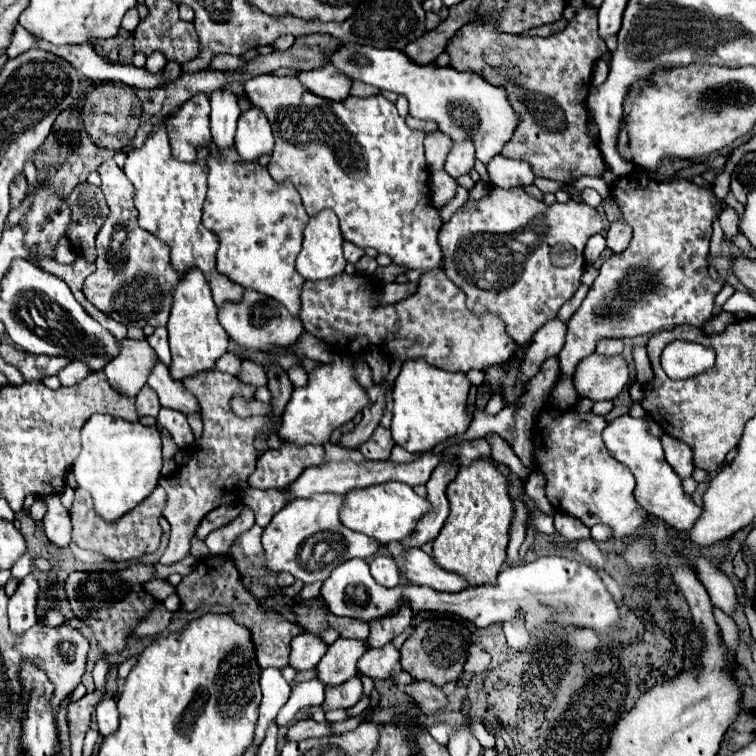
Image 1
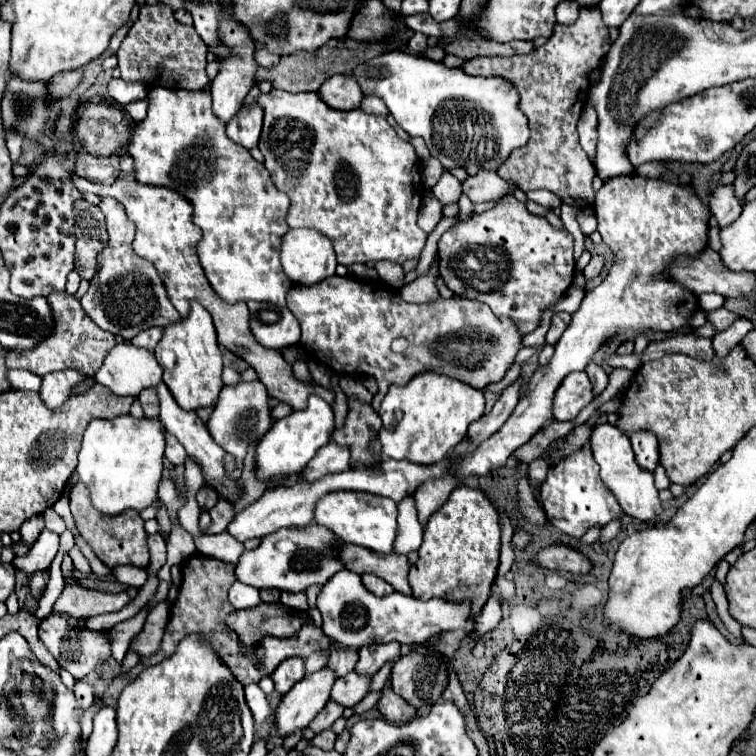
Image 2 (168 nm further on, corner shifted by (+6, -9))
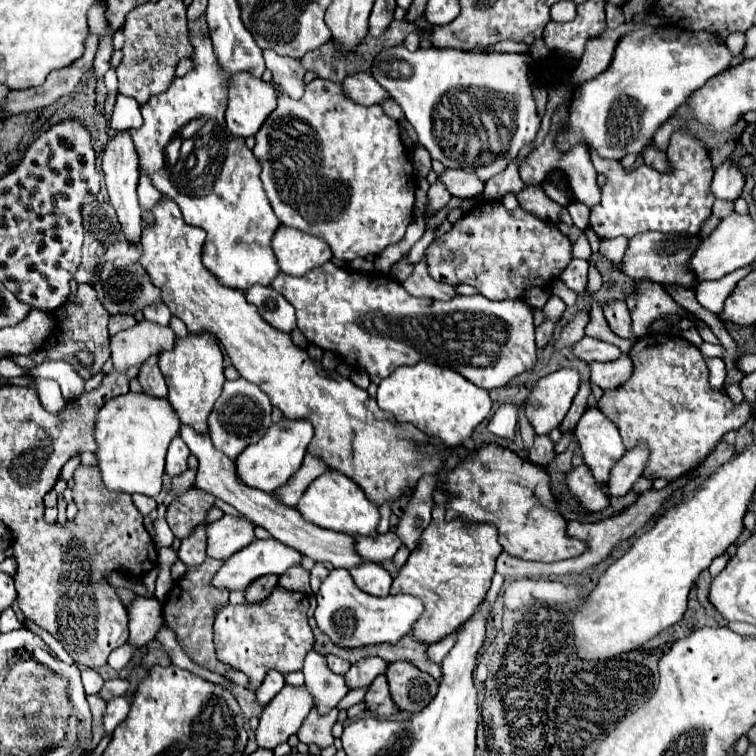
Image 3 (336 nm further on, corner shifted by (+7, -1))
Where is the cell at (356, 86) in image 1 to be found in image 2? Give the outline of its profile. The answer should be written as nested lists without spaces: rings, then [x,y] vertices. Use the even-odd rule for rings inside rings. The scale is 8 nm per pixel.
[[[372,95],[364,97],[364,101],[362,101],[362,111],[364,111],[364,113],[382,115],[382,117],[386,117],[386,115],[388,115],[388,107],[386,107],[386,103],[382,103],[382,99],[372,97]]]

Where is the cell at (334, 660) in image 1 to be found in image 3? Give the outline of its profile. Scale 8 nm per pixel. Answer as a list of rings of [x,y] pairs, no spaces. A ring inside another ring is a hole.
[[[285,685],[263,709],[259,727],[255,731],[259,747],[275,749],[279,743],[287,741],[299,731],[313,705],[313,695],[305,685]]]

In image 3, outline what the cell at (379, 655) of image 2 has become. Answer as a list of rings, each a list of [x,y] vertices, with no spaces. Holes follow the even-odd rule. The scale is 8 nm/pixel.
[[[365,657],[365,659],[357,661],[355,665],[351,665],[351,669],[345,673],[345,679],[347,679],[351,689],[365,687],[377,675],[385,673],[385,669],[387,669],[387,661],[385,659],[381,659],[381,657]]]

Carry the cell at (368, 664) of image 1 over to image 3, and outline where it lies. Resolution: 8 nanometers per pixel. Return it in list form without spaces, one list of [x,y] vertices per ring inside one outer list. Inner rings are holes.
[[[309,651],[305,665],[303,665],[303,673],[305,673],[305,685],[311,691],[311,695],[315,697],[315,707],[319,709],[321,715],[329,713],[333,707],[337,707],[337,703],[349,691],[345,677],[335,675],[325,665],[325,657],[321,657],[315,651]]]

